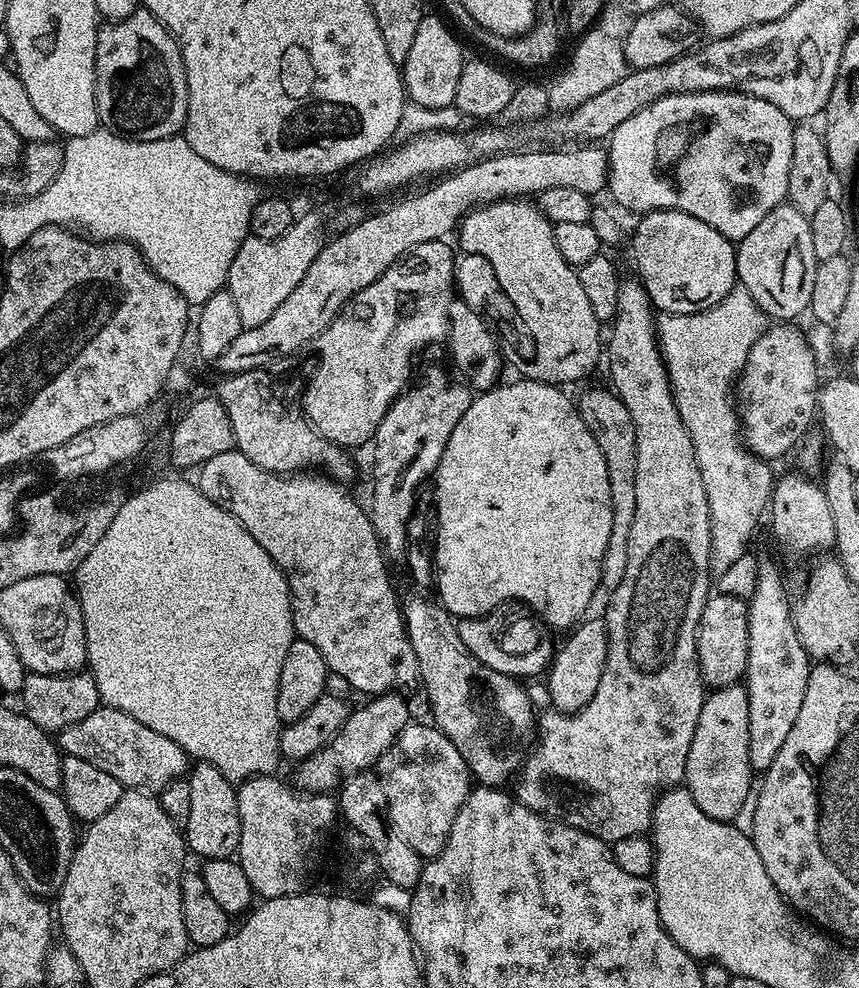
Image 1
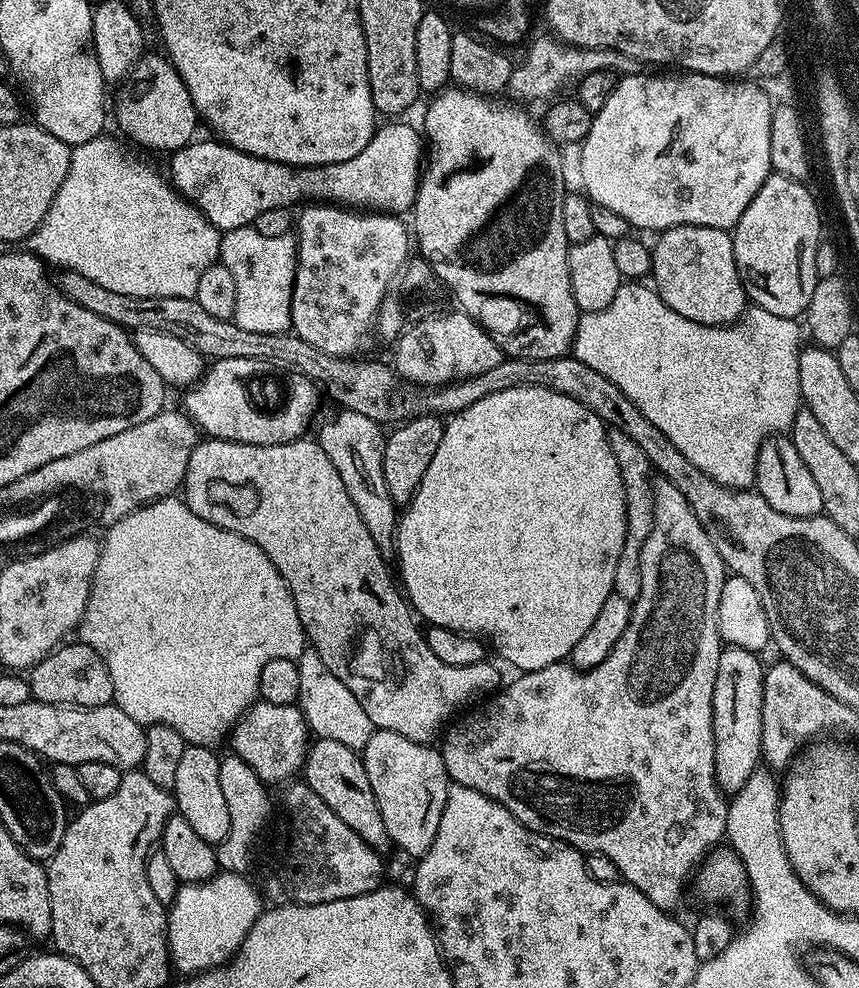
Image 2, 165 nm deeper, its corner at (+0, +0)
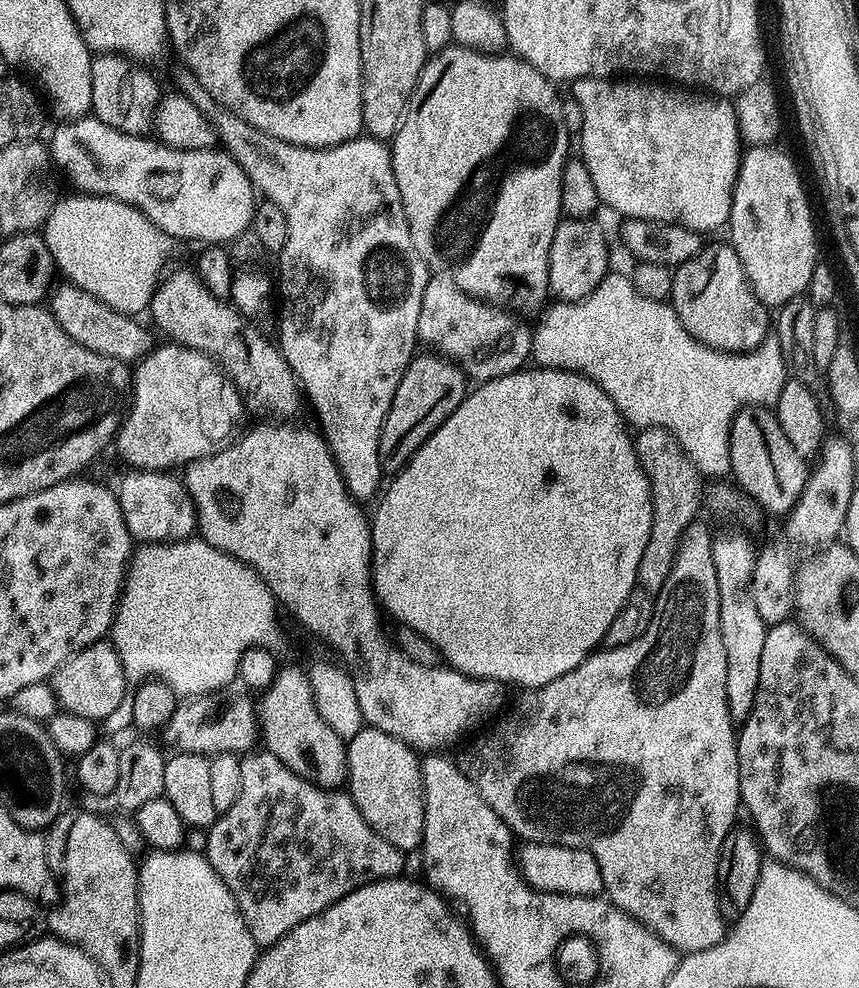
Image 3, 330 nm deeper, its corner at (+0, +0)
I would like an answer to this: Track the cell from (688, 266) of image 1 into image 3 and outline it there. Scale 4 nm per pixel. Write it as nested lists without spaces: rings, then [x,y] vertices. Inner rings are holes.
[[[731,243],[712,244],[701,247],[694,258],[682,262],[672,273],[672,295],[670,303],[682,326],[698,342],[719,352],[749,352],[758,347],[770,334],[770,312],[748,285],[742,262]]]

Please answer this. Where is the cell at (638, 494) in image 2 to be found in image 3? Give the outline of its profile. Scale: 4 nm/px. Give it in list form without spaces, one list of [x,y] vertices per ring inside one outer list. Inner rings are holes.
[[[658,426],[639,429],[635,433],[634,443],[636,457],[652,491],[650,542],[646,542],[646,550],[642,550],[636,582],[648,593],[655,594],[662,590],[666,574],[670,574],[682,534],[697,519],[696,511],[702,508],[702,477],[670,430]]]

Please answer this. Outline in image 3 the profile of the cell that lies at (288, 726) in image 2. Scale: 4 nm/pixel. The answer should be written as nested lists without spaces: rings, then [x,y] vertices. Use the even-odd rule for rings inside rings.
[[[216,694],[184,698],[177,703],[170,722],[162,729],[163,743],[176,752],[193,752],[199,756],[217,758],[223,752],[244,754],[258,744],[258,704],[248,696],[232,696],[228,701],[219,700]]]

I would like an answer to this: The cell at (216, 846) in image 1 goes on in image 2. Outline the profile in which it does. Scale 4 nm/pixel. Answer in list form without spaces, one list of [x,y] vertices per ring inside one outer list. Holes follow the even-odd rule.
[[[208,746],[185,747],[170,791],[174,797],[175,811],[190,822],[190,827],[198,835],[215,846],[223,842],[226,834],[230,834],[230,810],[222,794],[222,781],[218,778],[221,757],[212,752],[215,751]]]

